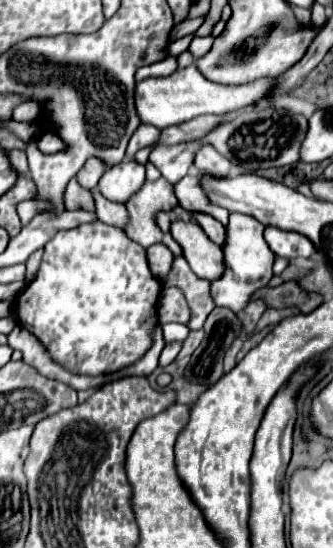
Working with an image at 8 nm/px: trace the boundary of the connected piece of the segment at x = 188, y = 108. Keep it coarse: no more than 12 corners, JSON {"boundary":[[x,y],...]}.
{"boundary":[[195,65],[137,83],[143,123],[159,129],[227,115],[271,95],[277,77],[245,85]]}

